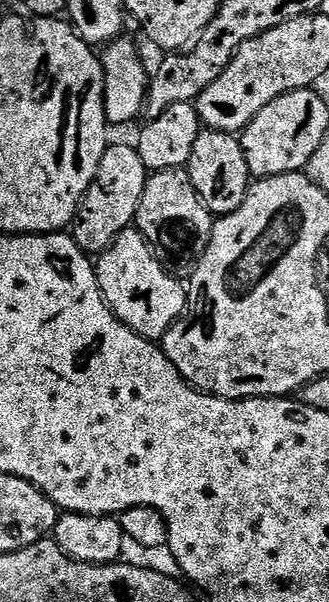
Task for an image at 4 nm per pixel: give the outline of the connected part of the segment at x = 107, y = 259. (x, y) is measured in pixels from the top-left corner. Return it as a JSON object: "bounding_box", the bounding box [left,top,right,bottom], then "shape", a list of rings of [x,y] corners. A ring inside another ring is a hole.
{"bounding_box":[95,227,187,341],"shape":[[[138,227],[126,228],[109,247],[98,253],[95,273],[99,289],[111,312],[122,324],[129,326],[138,336],[162,341],[187,308],[187,288],[178,276],[172,276],[155,257],[151,243],[139,233]]]}

